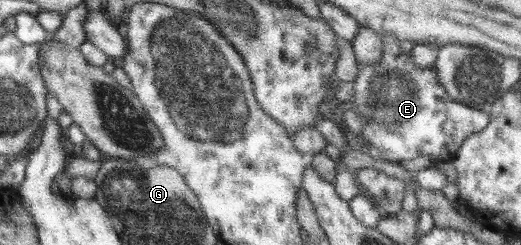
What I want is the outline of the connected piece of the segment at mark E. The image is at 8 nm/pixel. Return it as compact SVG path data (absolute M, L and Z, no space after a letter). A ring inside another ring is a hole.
M382 33L383 52L381 58L372 65L358 63L357 76L353 80L353 100L351 106L363 120L361 136L370 154L375 158L401 164L402 161L413 160L421 156L430 156L434 160L450 162L456 158L456 152L467 137L481 132L490 121L485 110L477 110L476 107L465 106L465 103L455 102L446 92L444 86L438 82L438 76L434 65L430 67L418 67L414 63L411 53L405 53L401 49L400 40L391 33ZM453 121L455 131L447 135L442 131L443 123Z

